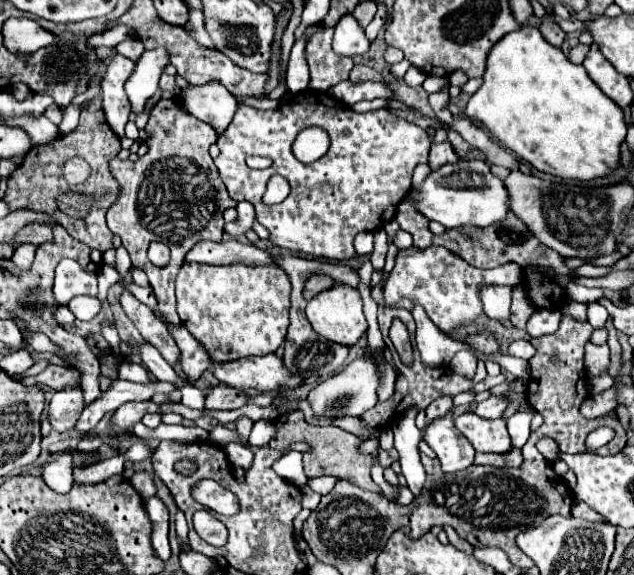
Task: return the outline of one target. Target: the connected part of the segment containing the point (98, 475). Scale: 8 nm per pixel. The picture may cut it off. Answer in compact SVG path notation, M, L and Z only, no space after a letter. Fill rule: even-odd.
M117 455L117 457L101 459L101 461L85 465L85 467L75 467L73 479L79 483L85 483L85 485L95 485L95 483L101 483L109 477L123 475L123 463L125 463L125 457Z

